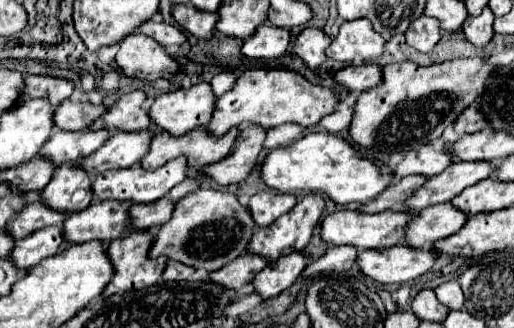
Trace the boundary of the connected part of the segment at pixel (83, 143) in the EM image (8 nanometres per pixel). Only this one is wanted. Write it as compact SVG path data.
M52 129L52 137L44 143L44 147L40 149L40 157L46 161L52 161L56 167L70 163L70 161L78 161L90 153L94 153L96 149L100 149L110 137L108 129L100 129L100 131L62 131L62 129Z

